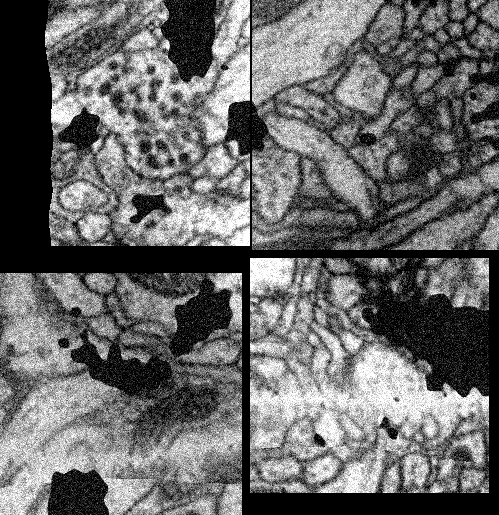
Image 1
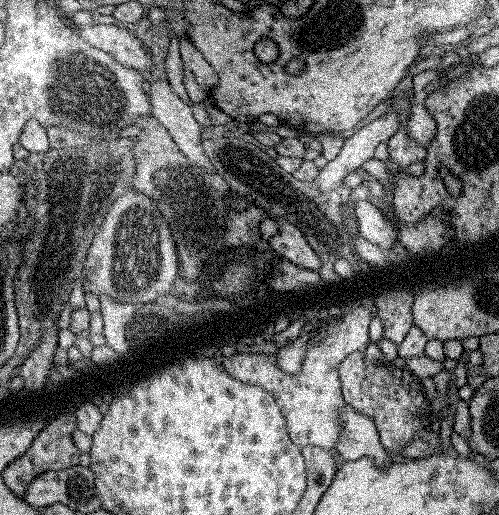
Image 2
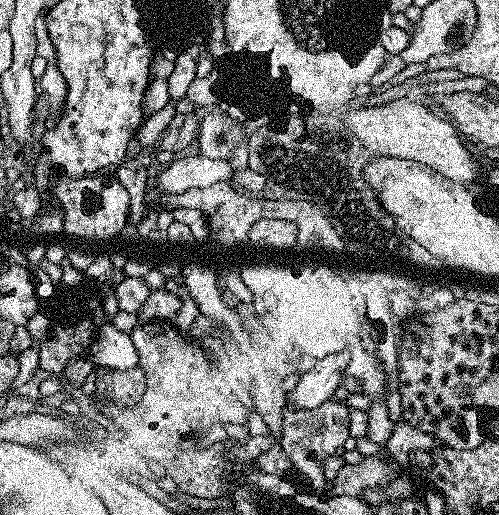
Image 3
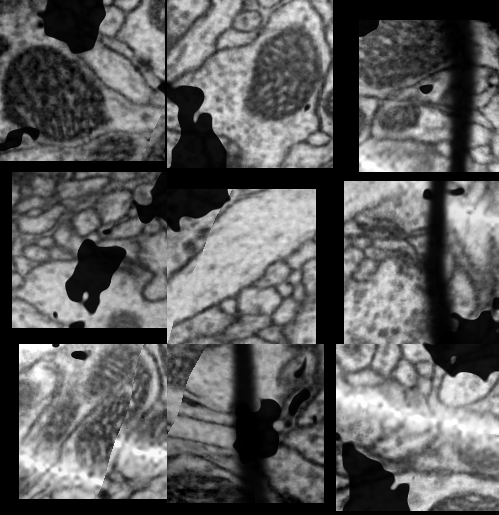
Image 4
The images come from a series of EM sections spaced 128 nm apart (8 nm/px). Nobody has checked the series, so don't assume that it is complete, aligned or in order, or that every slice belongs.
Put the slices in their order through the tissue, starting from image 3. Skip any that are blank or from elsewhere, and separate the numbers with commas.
3, 1, 4, 2

